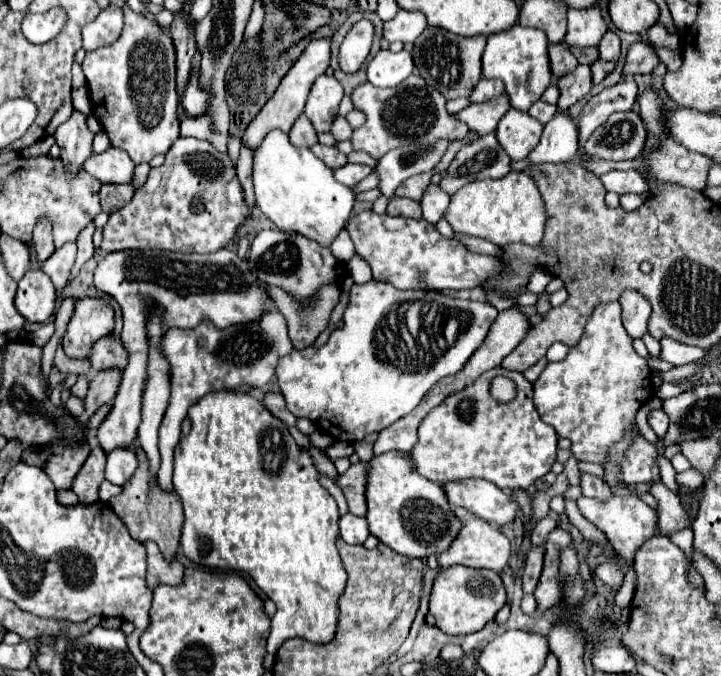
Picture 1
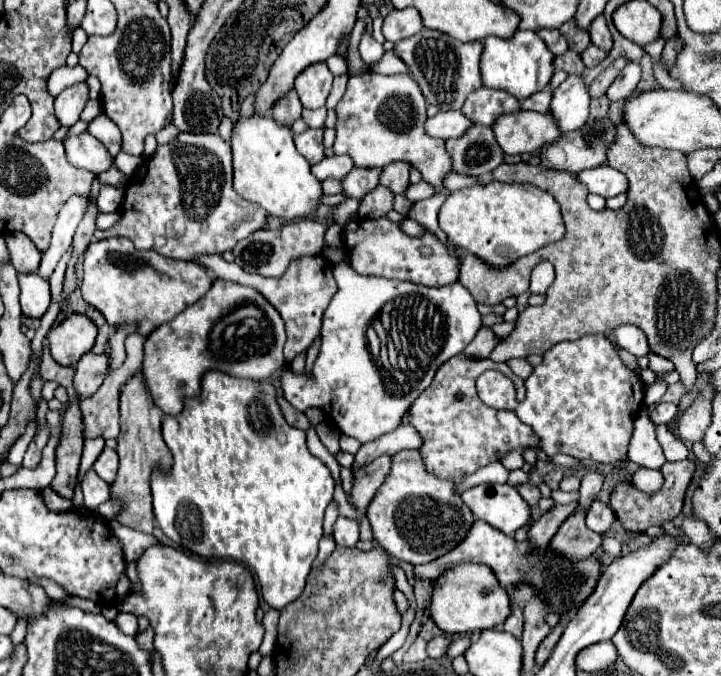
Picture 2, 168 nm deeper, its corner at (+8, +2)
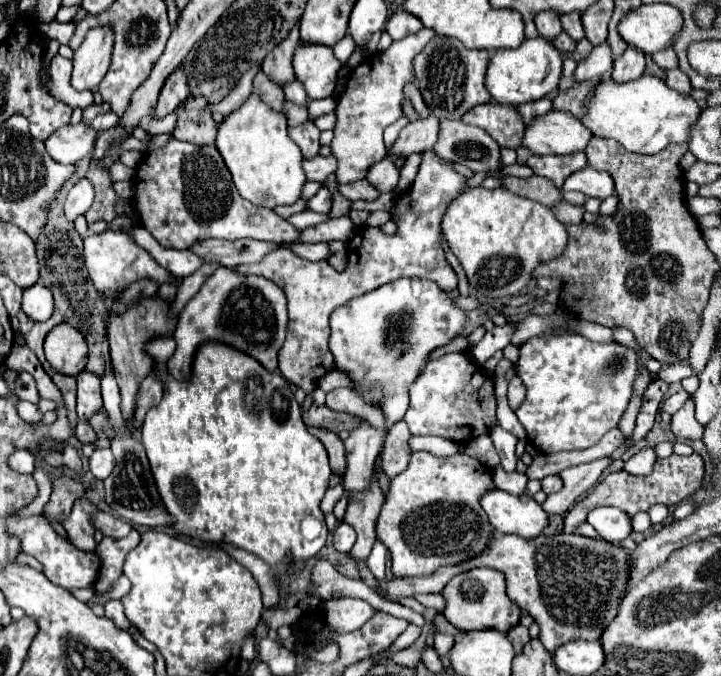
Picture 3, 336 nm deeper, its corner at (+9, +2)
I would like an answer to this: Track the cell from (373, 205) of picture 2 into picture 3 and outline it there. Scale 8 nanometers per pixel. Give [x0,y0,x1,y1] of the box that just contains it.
[338,180,380,202]

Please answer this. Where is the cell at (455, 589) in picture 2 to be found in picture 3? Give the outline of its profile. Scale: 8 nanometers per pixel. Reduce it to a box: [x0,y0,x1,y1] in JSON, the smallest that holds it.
[442,568,520,632]

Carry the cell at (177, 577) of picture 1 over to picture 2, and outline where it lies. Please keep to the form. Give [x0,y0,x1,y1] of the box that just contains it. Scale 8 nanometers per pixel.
[109,520,157,562]

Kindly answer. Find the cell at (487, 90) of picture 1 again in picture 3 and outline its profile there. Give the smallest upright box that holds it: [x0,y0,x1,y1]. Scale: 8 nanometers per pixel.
[462,102,524,148]

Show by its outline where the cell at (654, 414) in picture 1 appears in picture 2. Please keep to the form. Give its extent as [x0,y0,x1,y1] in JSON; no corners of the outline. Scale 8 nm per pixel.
[651,404,677,424]

